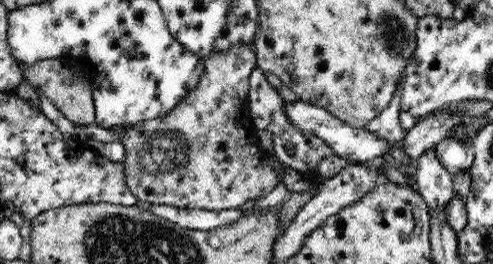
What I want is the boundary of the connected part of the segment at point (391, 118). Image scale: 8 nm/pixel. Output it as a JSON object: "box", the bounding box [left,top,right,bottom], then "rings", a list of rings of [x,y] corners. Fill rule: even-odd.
{"box":[364,72,412,165],"rings":[[[405,72],[403,75],[402,85],[397,87],[397,91],[395,91],[389,107],[384,109],[379,116],[375,117],[369,124],[365,125],[364,128],[381,137],[381,139],[385,139],[391,147],[394,147],[391,155],[395,160],[403,164],[412,165],[409,156],[407,156],[404,150],[401,150],[400,144],[401,139],[404,139],[405,135],[407,135],[407,132],[403,131],[400,125],[401,122],[399,121],[401,93],[403,93],[403,84],[405,83],[405,79],[407,79]]]}

